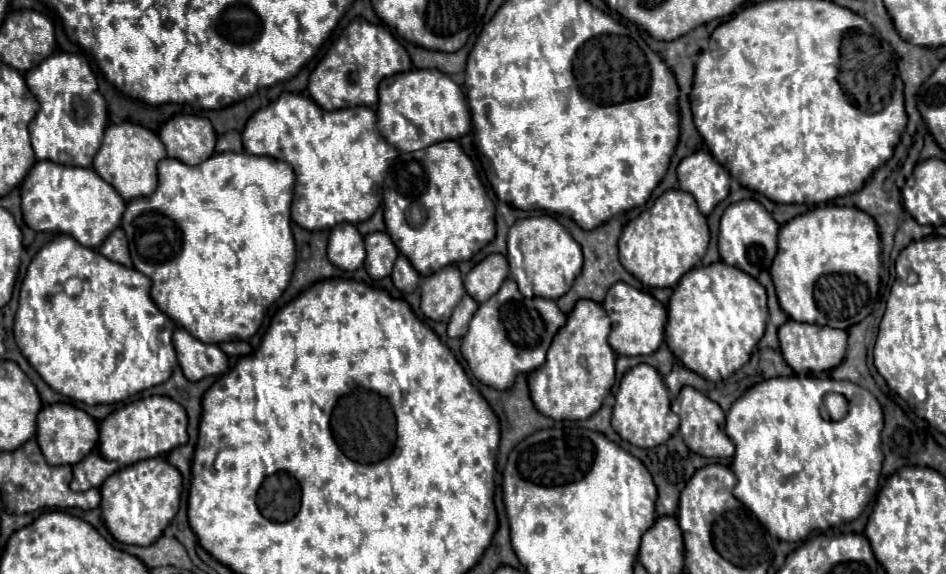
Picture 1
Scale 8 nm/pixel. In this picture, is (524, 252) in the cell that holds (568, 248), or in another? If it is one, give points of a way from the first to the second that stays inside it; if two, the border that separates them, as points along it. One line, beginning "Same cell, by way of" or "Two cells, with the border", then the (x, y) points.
Same cell, by way of (527, 254)

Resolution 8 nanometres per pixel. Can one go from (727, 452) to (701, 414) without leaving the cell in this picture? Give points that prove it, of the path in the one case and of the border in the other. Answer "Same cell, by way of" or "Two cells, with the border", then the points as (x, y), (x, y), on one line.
Same cell, by way of (716, 443), (706, 439), (710, 430)

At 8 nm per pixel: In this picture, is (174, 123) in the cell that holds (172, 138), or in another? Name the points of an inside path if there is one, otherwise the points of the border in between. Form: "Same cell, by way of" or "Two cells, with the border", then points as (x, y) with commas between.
Same cell, by way of (170, 130)

